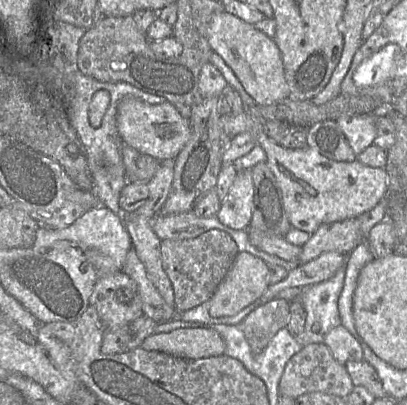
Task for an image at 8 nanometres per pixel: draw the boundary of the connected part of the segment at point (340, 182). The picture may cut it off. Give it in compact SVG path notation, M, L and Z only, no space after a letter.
M247 109L237 115L221 115L221 123L230 137L243 132L254 134L281 189L291 226L299 230L314 233L323 224L359 217L387 195L388 174L385 168L366 166L358 159L335 161L307 146L286 148L272 140L264 131L263 121L250 115Z

